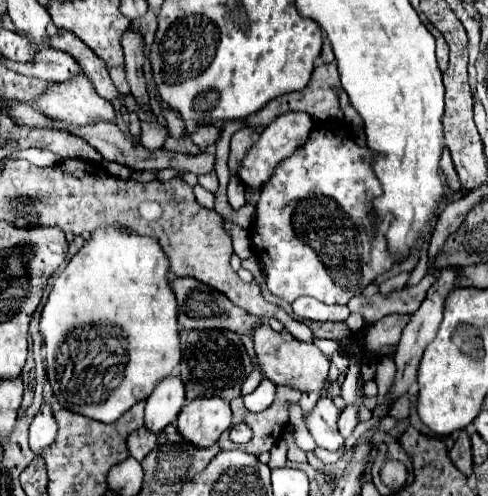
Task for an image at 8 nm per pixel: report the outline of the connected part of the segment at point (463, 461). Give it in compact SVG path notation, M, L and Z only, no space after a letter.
M460 430L454 436L454 448L450 450L450 458L456 464L456 468L462 470L464 476L472 474L472 448L470 448L470 438L464 430Z

